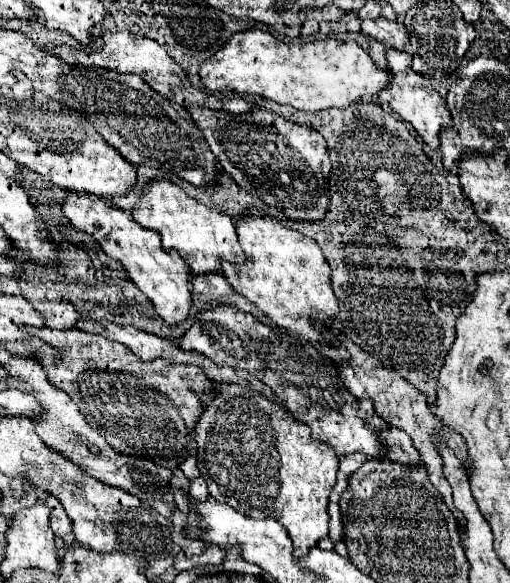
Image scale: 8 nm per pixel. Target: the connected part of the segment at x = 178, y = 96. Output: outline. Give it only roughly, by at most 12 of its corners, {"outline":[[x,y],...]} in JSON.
{"outline":[[103,33],[102,50],[42,49],[70,65],[137,73],[165,99],[223,109],[215,95],[189,85],[157,41]]}

